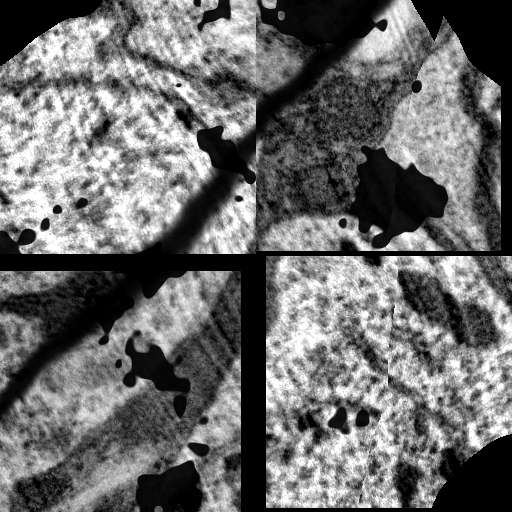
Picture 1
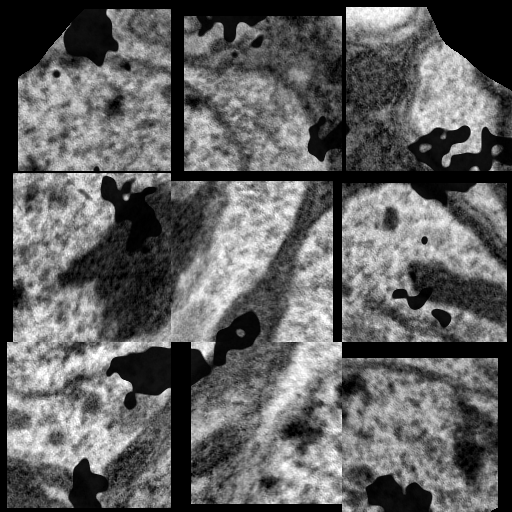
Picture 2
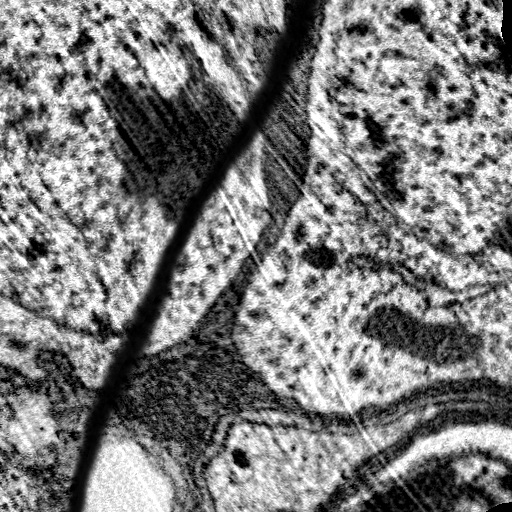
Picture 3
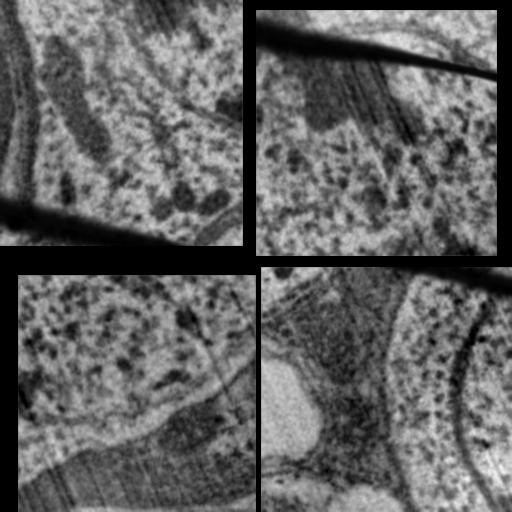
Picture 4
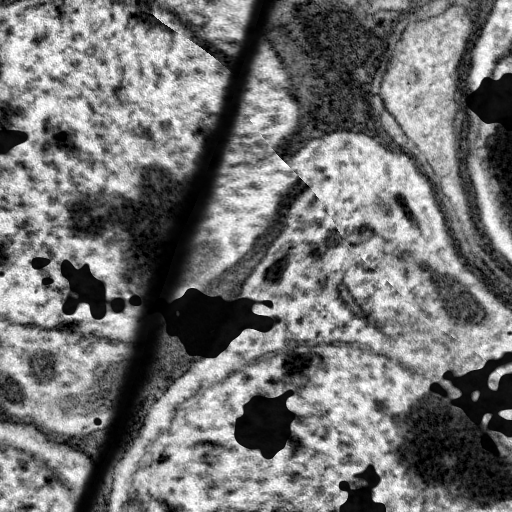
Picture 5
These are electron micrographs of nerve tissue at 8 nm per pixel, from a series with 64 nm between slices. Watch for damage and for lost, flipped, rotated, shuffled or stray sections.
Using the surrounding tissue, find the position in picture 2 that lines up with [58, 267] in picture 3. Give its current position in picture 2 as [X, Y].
[140, 109]

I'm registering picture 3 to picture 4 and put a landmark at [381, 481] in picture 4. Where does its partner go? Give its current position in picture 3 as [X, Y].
[67, 409]

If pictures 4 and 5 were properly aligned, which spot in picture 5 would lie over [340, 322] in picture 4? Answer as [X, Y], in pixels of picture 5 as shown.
[341, 55]

